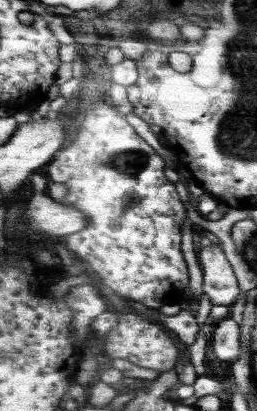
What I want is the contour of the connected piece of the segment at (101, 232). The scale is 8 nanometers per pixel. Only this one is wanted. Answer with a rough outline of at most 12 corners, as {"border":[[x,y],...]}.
{"border":[[101,101],[50,163],[66,237],[114,293],[181,303],[186,208]]}

